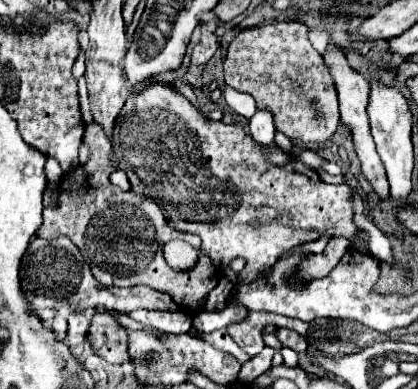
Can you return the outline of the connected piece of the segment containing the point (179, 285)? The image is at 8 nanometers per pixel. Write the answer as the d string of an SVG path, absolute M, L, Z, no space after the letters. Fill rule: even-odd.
M87 123L83 143L89 147L89 159L87 163L61 177L57 203L43 209L43 225L37 229L37 237L47 239L67 235L79 247L83 259L91 267L93 277L99 279L101 285L147 285L155 291L167 293L179 307L187 309L189 313L205 311L207 297L217 287L223 273L199 249L197 235L173 229L153 199L137 195L135 191L123 193L109 181L109 175L115 171L115 159L111 143L105 137L101 125ZM175 237L189 241L199 251L199 263L189 273L169 269L163 257L163 243Z

